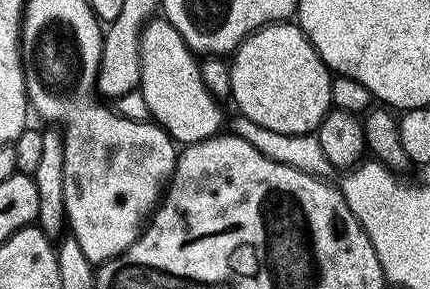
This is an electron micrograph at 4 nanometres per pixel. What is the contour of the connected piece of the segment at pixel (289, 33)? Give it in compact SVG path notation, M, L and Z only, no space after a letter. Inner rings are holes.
M280 23L260 29L235 50L233 60L235 62L231 65L231 93L235 96L235 105L242 116L253 119L253 123L261 123L265 131L277 131L277 135L310 137L318 134L321 123L333 108L333 74L298 24Z

